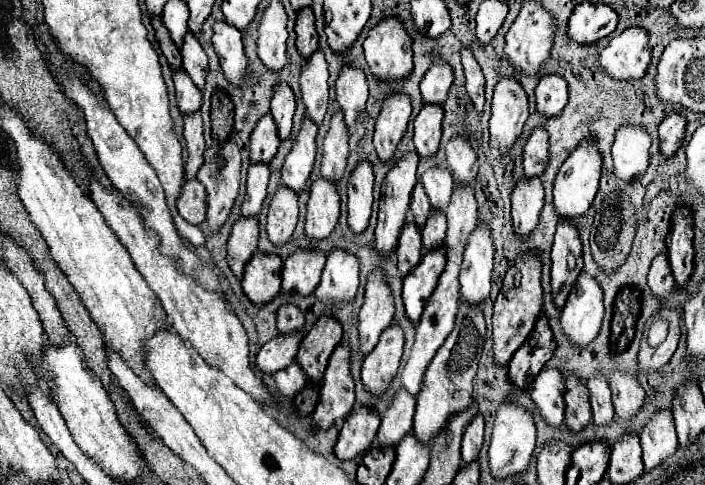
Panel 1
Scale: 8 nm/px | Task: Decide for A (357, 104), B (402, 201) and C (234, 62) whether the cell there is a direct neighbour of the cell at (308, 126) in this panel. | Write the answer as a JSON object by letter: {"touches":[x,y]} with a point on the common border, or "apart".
{"A":"apart","B":"apart","C":"apart"}

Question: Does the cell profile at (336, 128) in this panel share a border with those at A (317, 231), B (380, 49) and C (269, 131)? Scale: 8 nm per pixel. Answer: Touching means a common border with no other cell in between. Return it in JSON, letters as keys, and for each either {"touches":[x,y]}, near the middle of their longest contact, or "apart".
{"A":{"touches":[329,179]},"B":"apart","C":"apart"}

